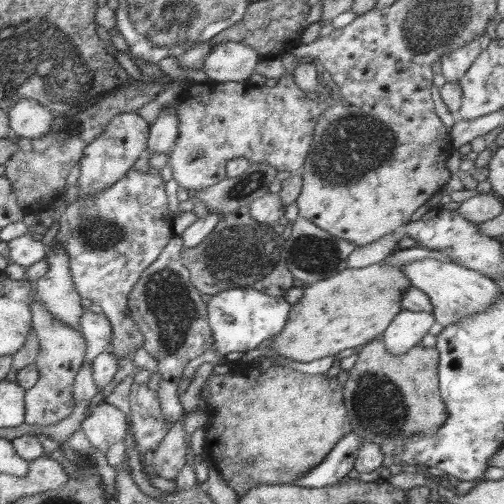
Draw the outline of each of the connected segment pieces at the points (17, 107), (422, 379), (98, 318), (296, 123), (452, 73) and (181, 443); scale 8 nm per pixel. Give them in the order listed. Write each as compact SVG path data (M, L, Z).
M30 98L18 99L8 108L10 130L18 137L40 138L50 131L54 114L38 101Z
M377 338L361 347L352 369L348 371L348 380L344 387L344 405L353 432L368 442L384 446L387 444L403 446L406 438L416 434L436 434L446 422L446 403L442 400L438 382L439 352L436 347L425 348L421 344L414 346L400 356L390 354L384 342Z
M86 310L80 320L80 329L88 344L83 364L90 364L112 344L112 323L103 313L95 314Z
M288 72L276 80L273 86L263 88L247 82L212 83L211 94L192 96L189 93L180 95L174 103L162 107L162 110L174 108L178 118L178 136L175 146L168 153L170 168L174 173L173 180L179 187L186 190L206 189L222 180L225 180L227 162L232 158L246 158L249 165L262 164L270 166L276 171L295 172L301 170L310 145L317 122L321 119L324 101L308 98L306 91L302 90Z
M482 33L482 35L474 38L473 41L468 42L468 44L444 53L441 58L441 68L444 78L448 82L458 83L464 74L466 74L472 62L476 60L476 57L478 57L482 50L488 47L490 41L490 35Z
M182 418L168 430L153 453L152 465L156 474L175 481L186 465L186 432L182 428Z

